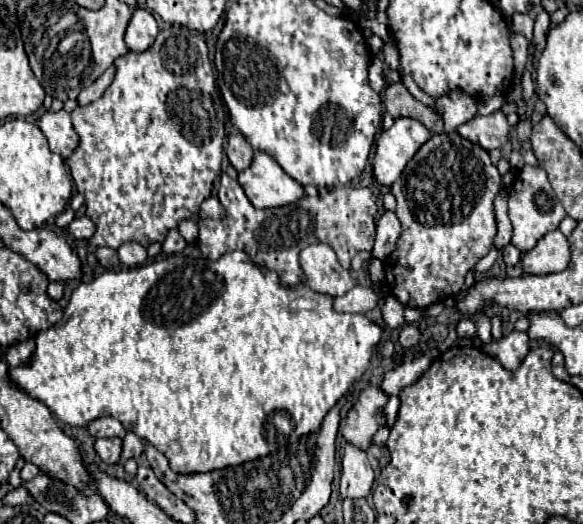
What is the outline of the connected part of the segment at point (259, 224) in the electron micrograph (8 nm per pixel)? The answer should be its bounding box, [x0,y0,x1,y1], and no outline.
[197,173,377,287]

